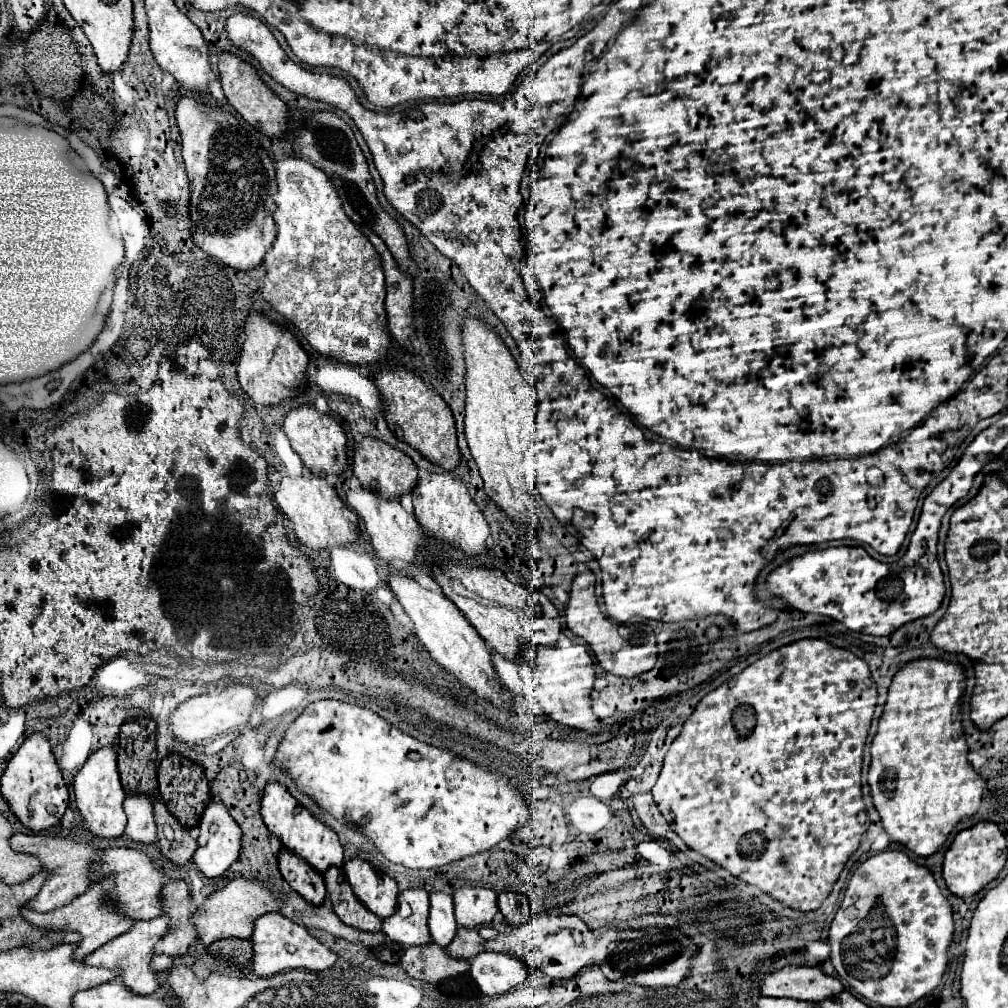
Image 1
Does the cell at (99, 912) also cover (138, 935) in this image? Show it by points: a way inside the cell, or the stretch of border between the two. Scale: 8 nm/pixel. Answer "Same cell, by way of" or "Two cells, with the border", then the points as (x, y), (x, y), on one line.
Two cells, with the border (83, 962), (90, 953), (99, 949), (108, 941), (129, 931), (135, 922)

